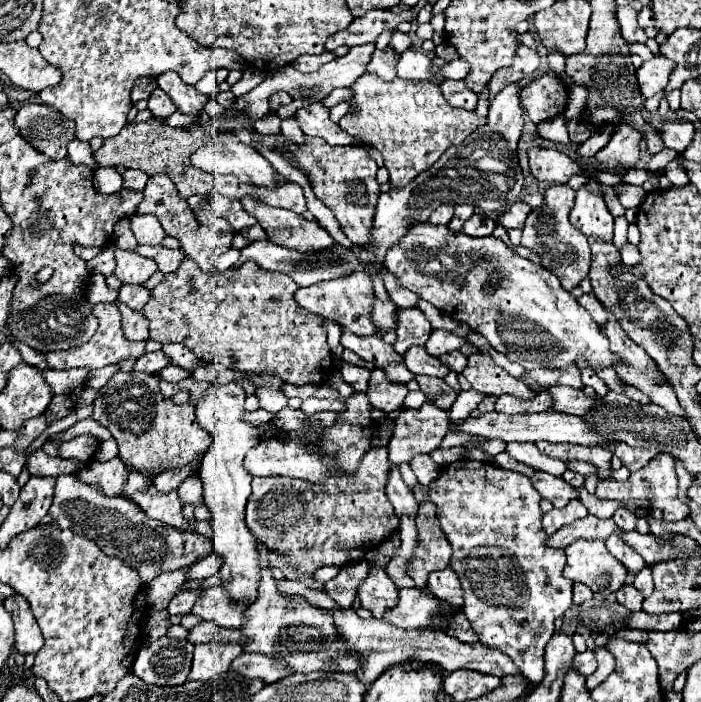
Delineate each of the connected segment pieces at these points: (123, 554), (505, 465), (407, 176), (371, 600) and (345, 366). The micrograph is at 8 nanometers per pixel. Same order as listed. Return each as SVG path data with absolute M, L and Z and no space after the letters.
M76 475L56 477L54 497L48 515L52 517L54 525L62 529L72 529L76 535L96 541L104 555L116 557L128 567L136 569L140 585L144 587L148 587L148 583L156 575L164 571L186 569L212 553L212 541L206 535L168 527L166 523L156 523L156 519L148 519L148 515L132 499L124 495L108 497L98 485L82 483Z
M506 452L499 453L494 456L493 463L502 469L508 469L516 471L530 477L534 469L530 466L524 465L516 461L513 457L510 457Z
M364 73L354 85L352 85L354 97L350 111L340 119L340 127L350 133L352 137L362 139L368 147L376 147L384 157L384 167L390 173L390 187L404 187L408 185L416 175L430 169L434 161L440 159L440 155L452 147L460 145L476 127L484 125L486 119L478 119L474 111L456 111L454 107L448 107L444 103L444 97L440 95L440 87L434 81L422 79L422 81L406 81L406 79L392 79L382 81L376 75Z
M374 549L368 555L370 571L368 571L368 577L358 587L358 599L360 599L362 607L368 609L374 617L382 617L384 611L388 607L392 607L392 603L396 601L398 589L392 583L392 579L386 575L386 571L382 567L374 565L376 555L378 555L378 549Z
M340 363L340 365L342 365L340 373L342 373L344 381L348 381L354 387L354 391L366 391L370 371L364 367L358 367L358 365L350 365L350 363Z

